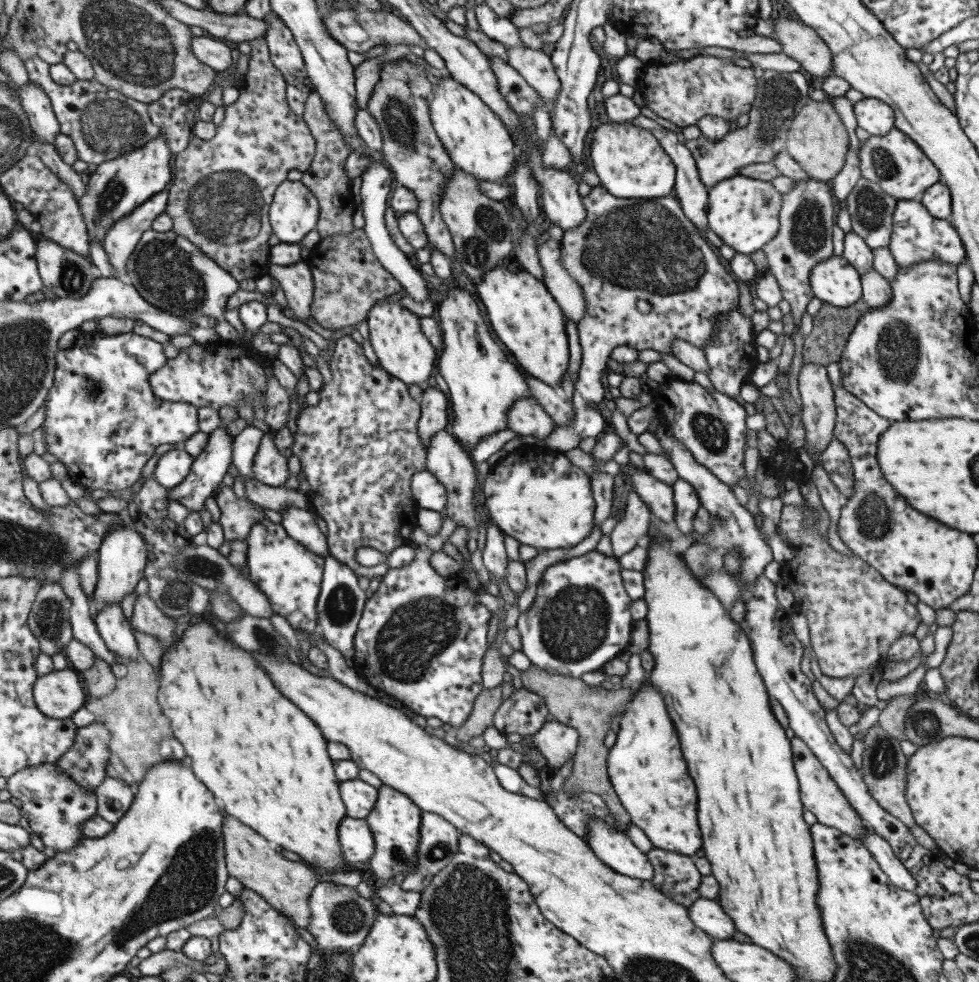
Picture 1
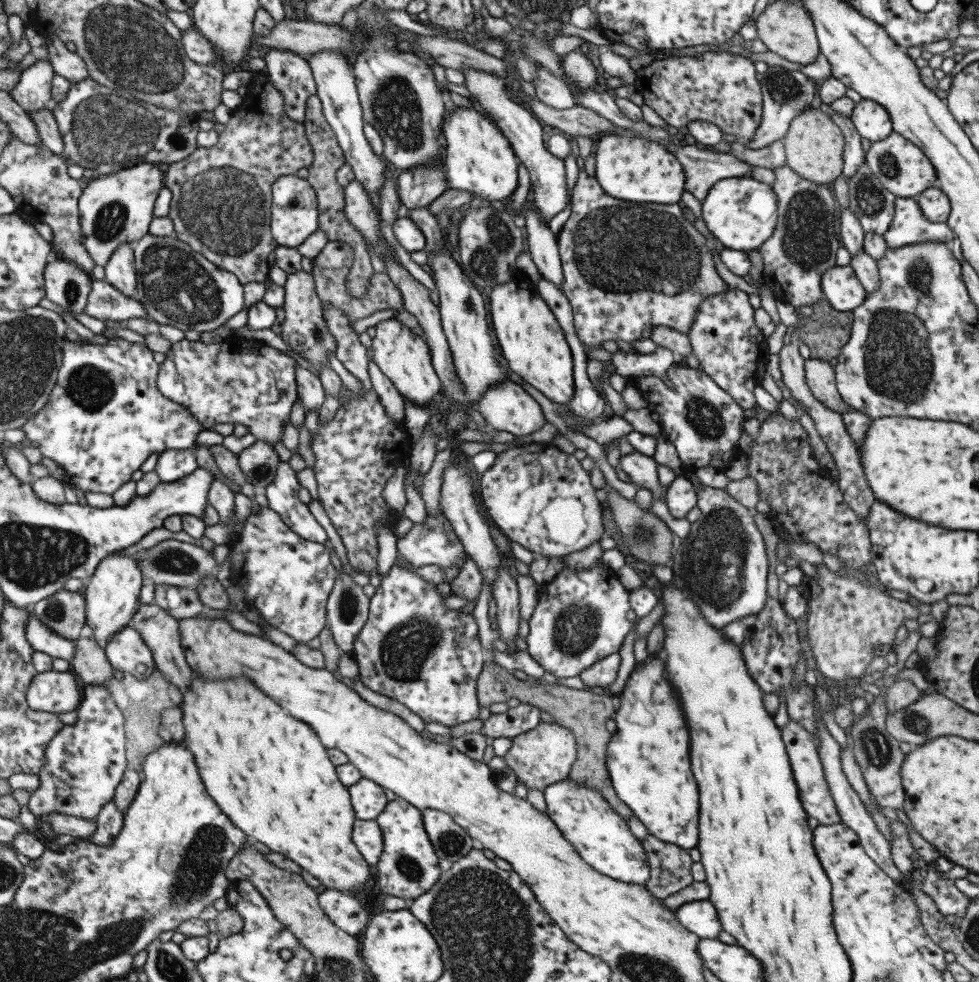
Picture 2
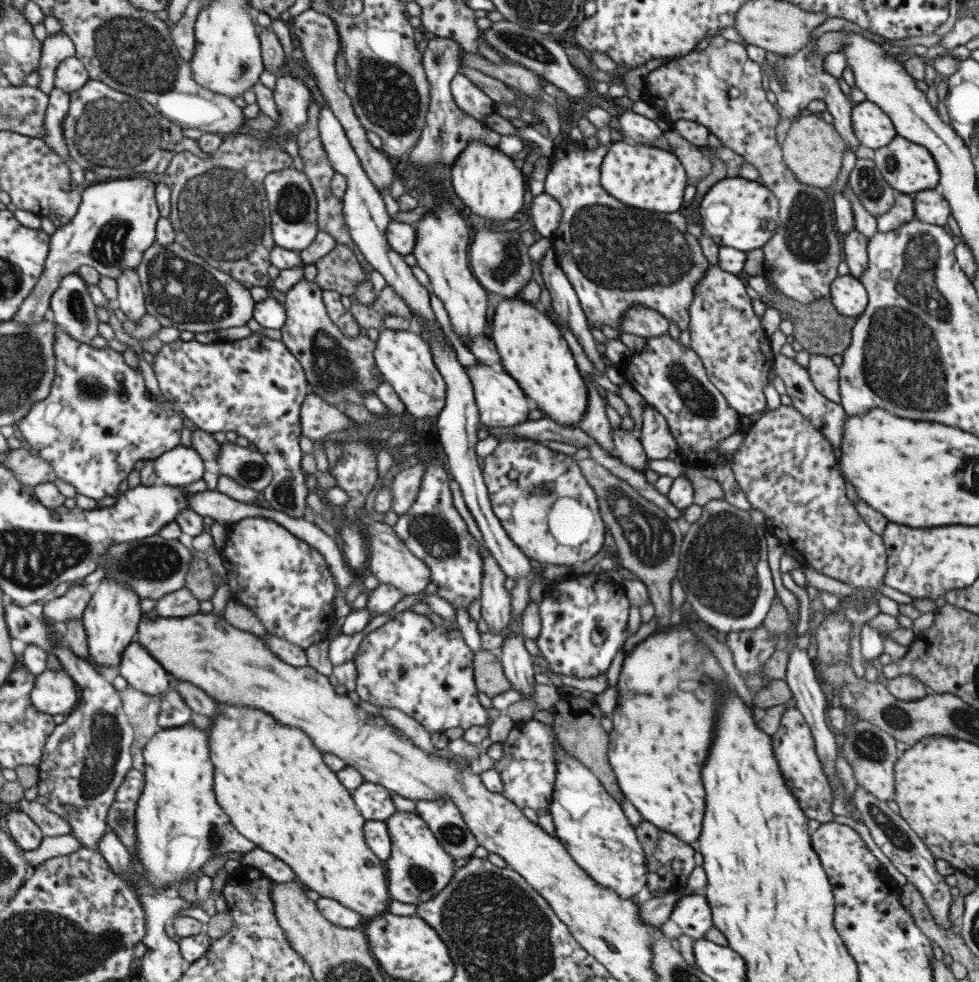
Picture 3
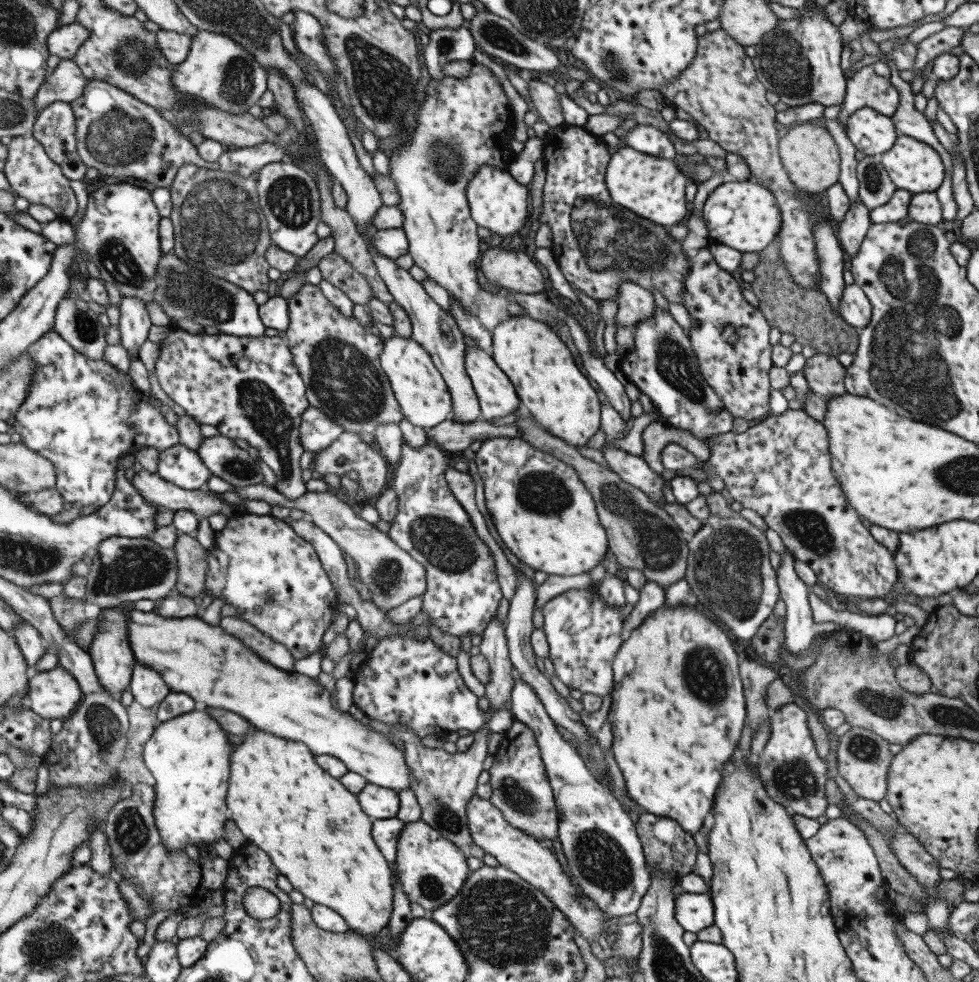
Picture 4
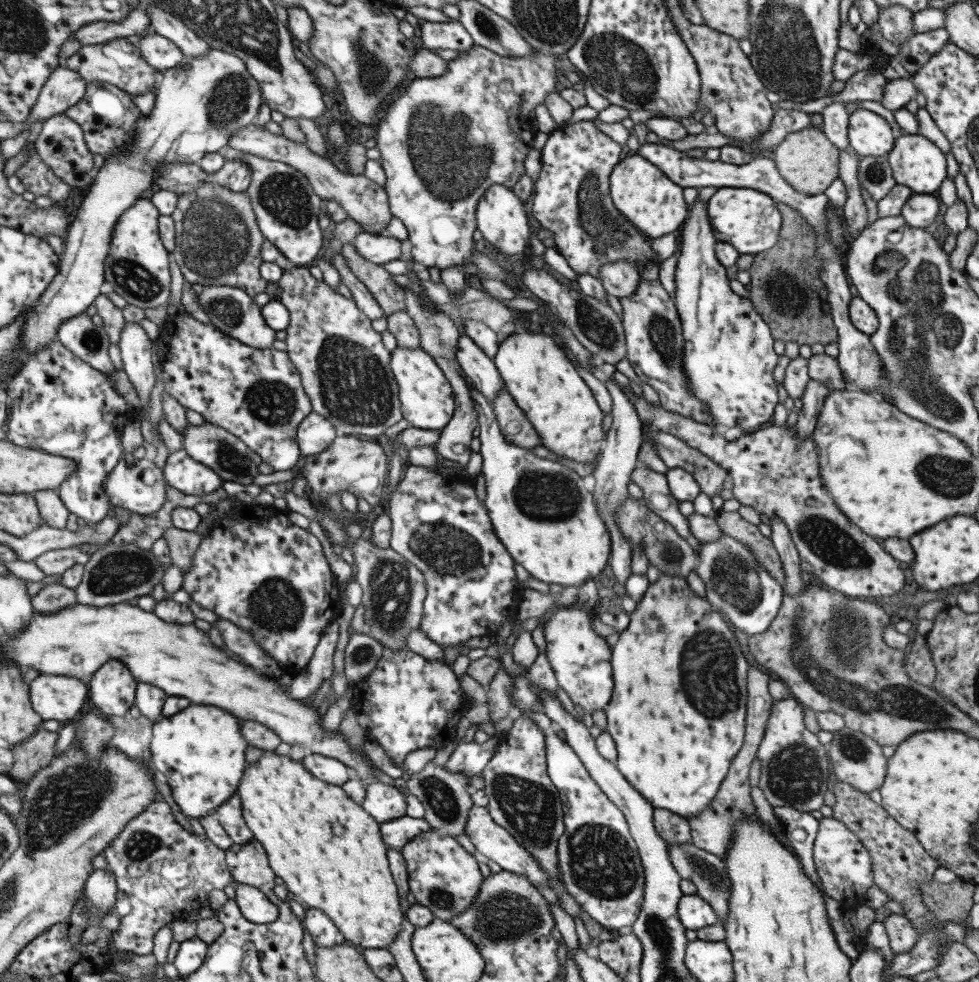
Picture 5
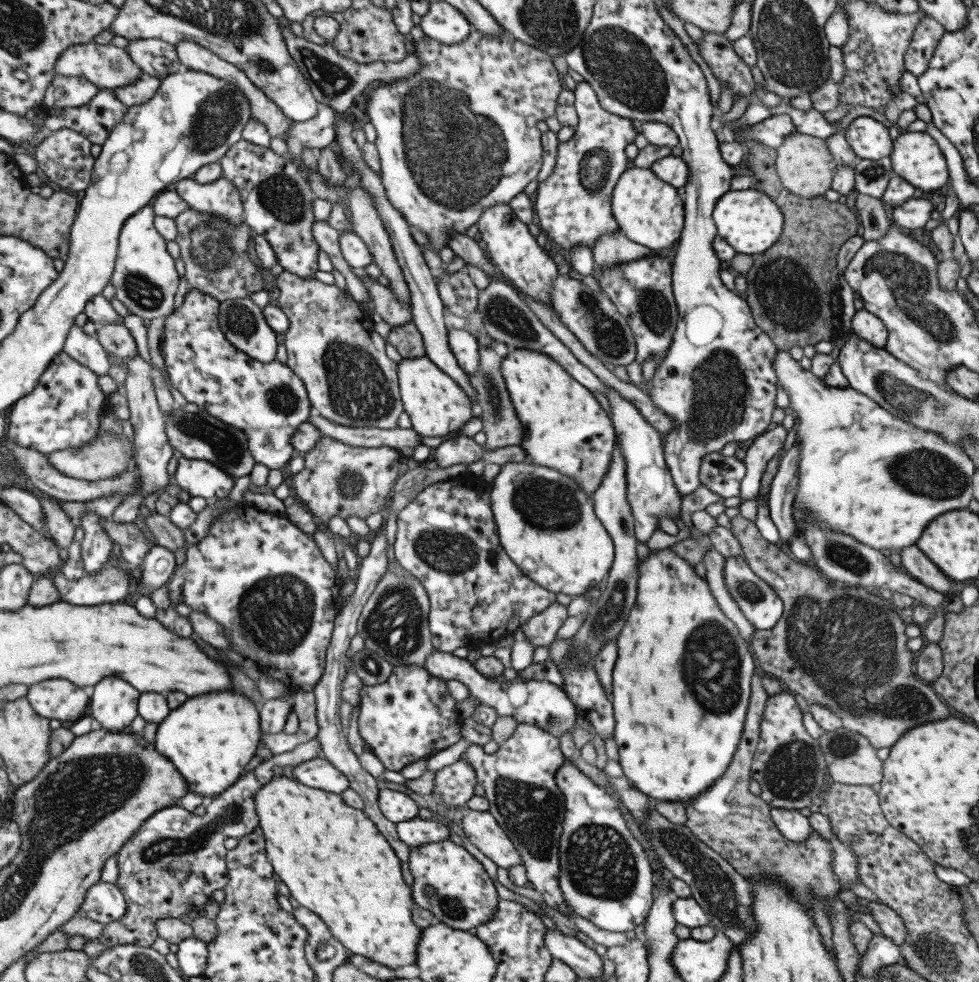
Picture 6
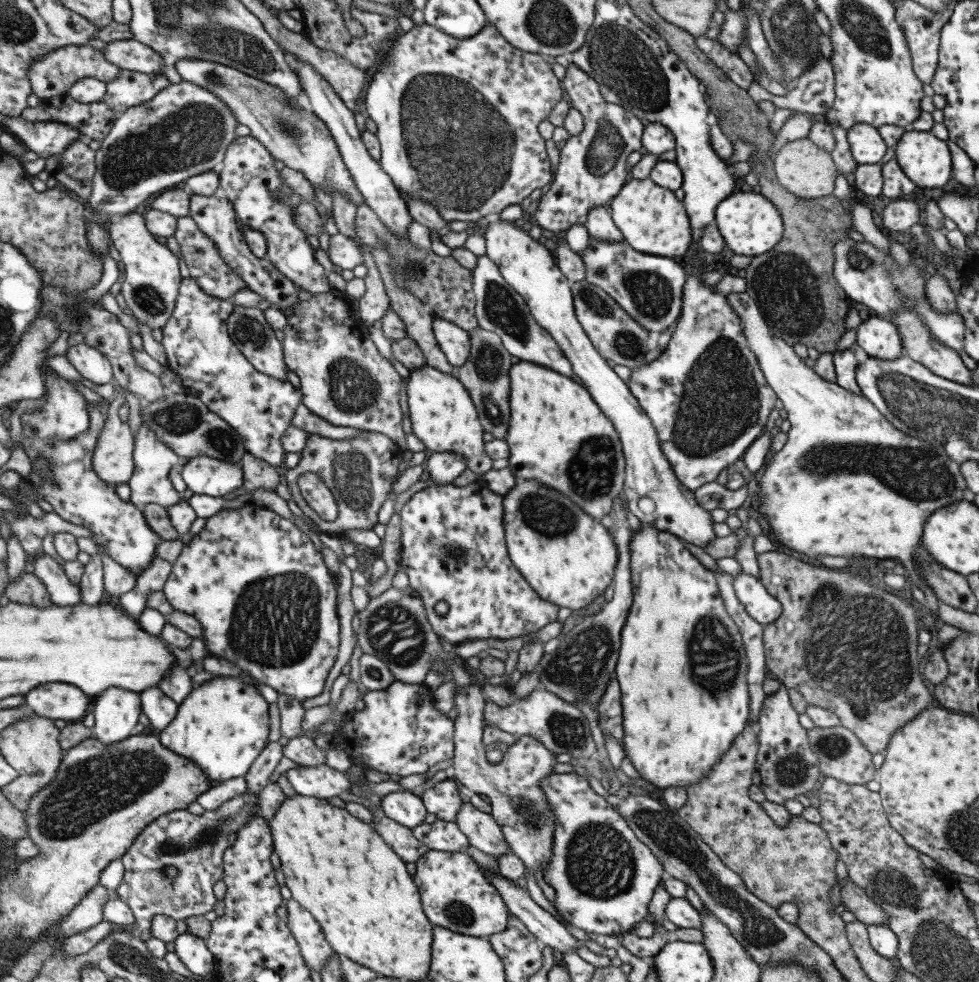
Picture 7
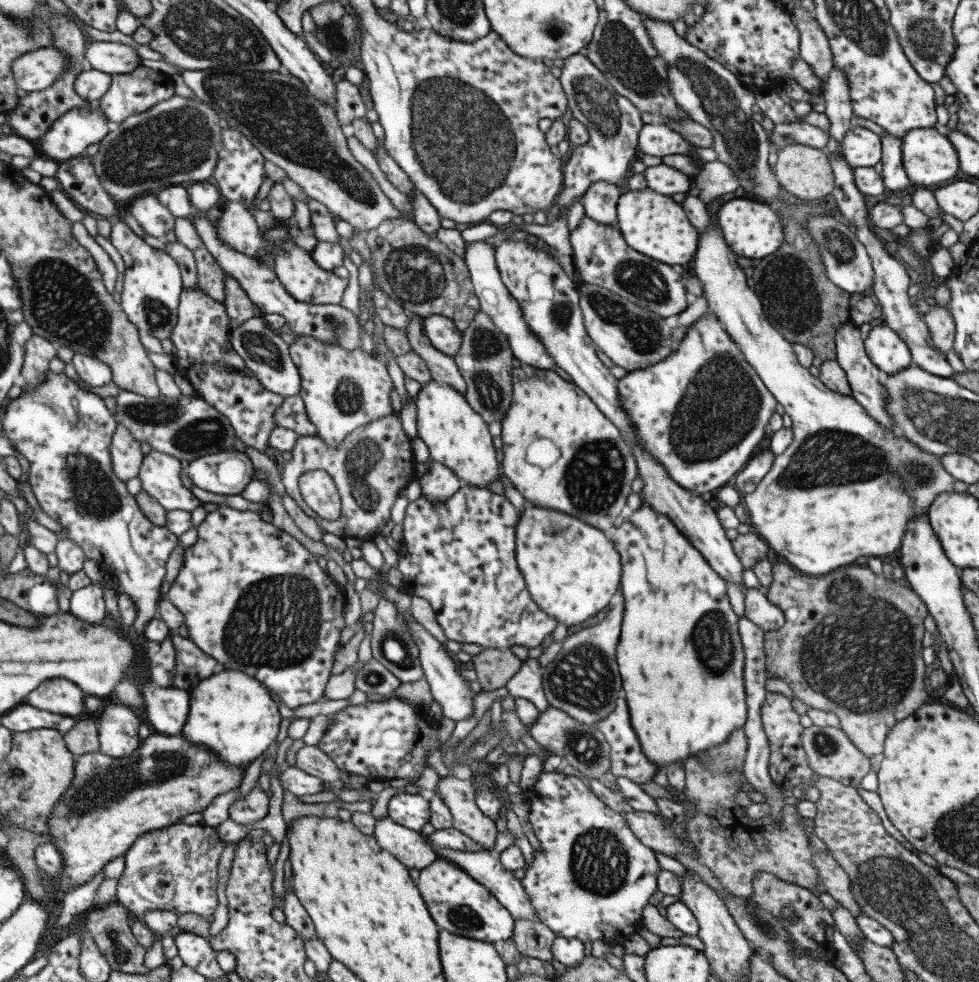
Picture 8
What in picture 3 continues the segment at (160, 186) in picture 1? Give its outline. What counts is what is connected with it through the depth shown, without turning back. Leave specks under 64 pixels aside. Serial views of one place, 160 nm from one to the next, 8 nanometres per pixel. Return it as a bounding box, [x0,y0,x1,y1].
[12,178,160,325]

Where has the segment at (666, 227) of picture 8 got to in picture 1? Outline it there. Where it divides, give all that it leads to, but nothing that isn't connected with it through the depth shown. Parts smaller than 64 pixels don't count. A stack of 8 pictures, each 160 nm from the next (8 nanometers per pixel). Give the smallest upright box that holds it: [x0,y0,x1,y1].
[589,118,675,198]

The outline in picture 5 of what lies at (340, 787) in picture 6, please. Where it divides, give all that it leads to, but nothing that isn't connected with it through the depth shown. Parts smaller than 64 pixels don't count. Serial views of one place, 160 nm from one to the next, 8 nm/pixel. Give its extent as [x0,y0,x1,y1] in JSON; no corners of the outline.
[300,754,352,787]

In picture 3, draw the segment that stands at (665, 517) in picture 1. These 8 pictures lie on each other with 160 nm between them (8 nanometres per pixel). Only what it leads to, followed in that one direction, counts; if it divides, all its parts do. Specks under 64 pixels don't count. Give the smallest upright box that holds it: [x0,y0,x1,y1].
[610,427,646,472]

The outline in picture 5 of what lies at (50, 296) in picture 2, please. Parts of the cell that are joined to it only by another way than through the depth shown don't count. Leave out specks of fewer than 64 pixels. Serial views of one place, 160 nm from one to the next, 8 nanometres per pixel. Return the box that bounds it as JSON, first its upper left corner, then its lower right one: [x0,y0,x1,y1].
[55,312,113,375]

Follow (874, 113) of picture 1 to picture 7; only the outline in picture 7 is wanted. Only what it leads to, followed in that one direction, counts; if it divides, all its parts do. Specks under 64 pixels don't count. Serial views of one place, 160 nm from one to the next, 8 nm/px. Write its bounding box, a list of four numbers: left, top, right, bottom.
[846,124,887,164]

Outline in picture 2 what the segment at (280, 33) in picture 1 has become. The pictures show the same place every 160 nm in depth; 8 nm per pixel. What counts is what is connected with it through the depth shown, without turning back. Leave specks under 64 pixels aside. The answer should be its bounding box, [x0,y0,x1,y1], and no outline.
[263,48,315,122]

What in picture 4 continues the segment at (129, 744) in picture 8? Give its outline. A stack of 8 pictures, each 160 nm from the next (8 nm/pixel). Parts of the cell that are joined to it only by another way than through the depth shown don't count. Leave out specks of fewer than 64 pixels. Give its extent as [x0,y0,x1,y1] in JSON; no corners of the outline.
[88,606,134,698]

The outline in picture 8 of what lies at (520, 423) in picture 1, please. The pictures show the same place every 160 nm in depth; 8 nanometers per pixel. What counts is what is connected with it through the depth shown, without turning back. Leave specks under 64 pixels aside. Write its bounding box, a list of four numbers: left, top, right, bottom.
[421,314,462,356]

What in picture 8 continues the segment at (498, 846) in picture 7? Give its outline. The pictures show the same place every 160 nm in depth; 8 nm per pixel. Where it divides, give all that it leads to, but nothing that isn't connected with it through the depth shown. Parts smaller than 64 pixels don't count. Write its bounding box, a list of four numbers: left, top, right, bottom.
[435,775,496,850]

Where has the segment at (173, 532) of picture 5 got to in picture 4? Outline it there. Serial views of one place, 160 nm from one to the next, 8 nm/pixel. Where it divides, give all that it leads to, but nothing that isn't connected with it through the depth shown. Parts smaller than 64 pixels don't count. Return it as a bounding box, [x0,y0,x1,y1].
[167,533,207,599]

